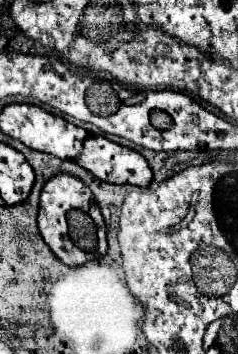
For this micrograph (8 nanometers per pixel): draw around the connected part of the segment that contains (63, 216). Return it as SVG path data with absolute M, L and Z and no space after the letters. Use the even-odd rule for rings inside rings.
M59 174L59 176L51 178L51 180L43 186L43 192L41 192L39 218L37 218L37 220L39 220L39 232L41 232L41 236L43 236L43 240L45 240L45 244L51 248L51 252L53 252L63 264L73 266L73 268L75 268L75 266L83 266L83 264L89 262L89 260L95 260L97 254L95 254L95 252L85 252L85 250L77 248L77 246L73 244L73 240L69 238L67 214L69 214L71 210L81 210L81 212L85 212L85 214L93 220L93 224L95 224L95 228L97 228L97 246L103 246L103 256L107 254L107 238L105 238L107 228L105 228L105 222L103 222L103 216L101 216L97 204L91 202L91 198L93 198L91 190L89 190L81 180L77 180L77 178L71 176L71 174Z

